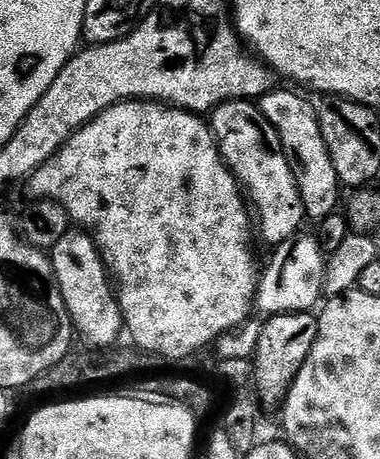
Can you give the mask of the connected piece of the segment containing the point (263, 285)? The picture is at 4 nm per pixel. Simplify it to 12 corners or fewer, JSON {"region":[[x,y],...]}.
{"region":[[317,234],[273,248],[252,307],[262,317],[313,312],[326,290]]}

